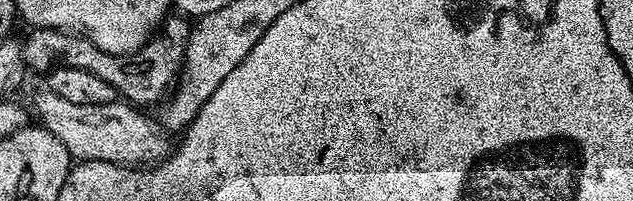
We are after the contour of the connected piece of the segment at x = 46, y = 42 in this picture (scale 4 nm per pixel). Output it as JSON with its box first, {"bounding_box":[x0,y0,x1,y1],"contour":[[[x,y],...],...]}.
{"bounding_box":[21,17,191,108],"contour":[[[168,17],[158,33],[148,38],[147,43],[132,54],[105,54],[70,36],[31,32],[21,45],[21,57],[28,67],[44,66],[47,72],[61,68],[87,69],[108,79],[118,90],[120,99],[136,107],[147,108],[150,102],[158,103],[168,97],[169,91],[176,85],[179,71],[183,69],[183,53],[187,47],[187,37],[191,34],[191,26],[183,23],[182,17],[179,18]]]}

